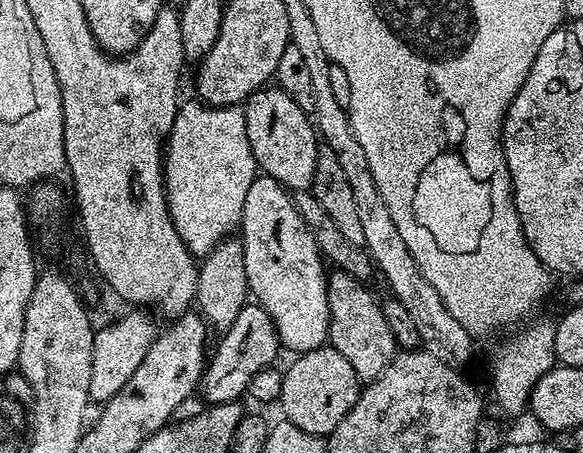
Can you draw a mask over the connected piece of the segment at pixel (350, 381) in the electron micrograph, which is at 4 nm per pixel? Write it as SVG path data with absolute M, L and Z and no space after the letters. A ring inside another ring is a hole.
M331 346L315 348L309 352L301 352L289 368L283 369L284 381L282 394L278 401L283 419L289 420L298 430L306 430L306 434L331 436L332 431L350 414L354 402L362 391L362 381L354 374L354 366L338 354Z

